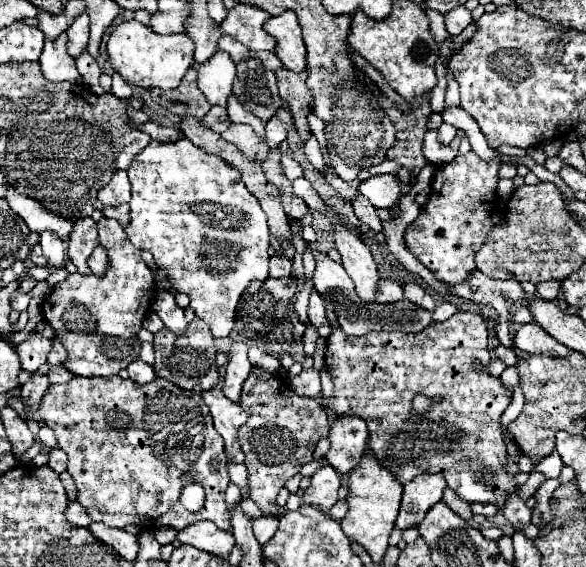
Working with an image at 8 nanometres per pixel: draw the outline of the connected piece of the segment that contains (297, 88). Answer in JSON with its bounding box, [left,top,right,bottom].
[279,67,313,141]

